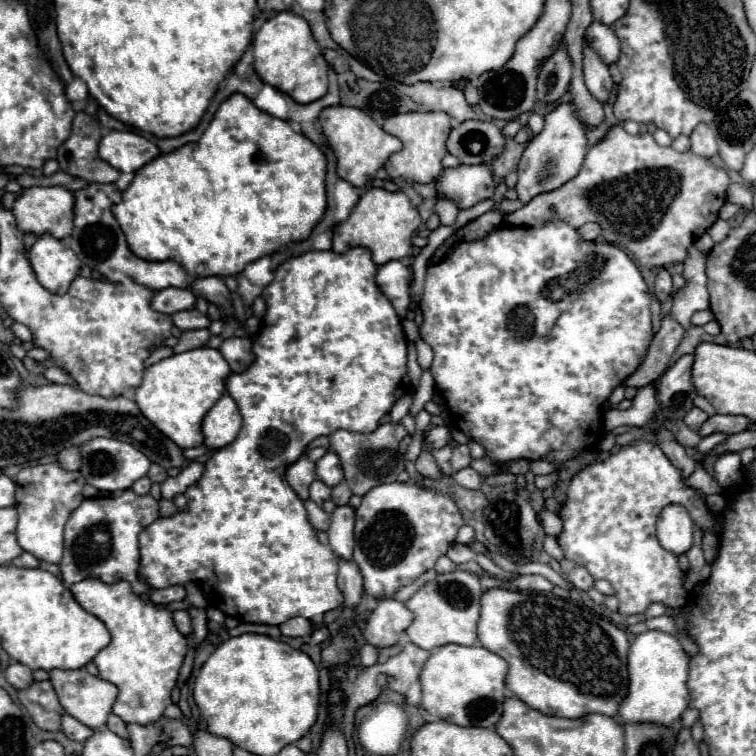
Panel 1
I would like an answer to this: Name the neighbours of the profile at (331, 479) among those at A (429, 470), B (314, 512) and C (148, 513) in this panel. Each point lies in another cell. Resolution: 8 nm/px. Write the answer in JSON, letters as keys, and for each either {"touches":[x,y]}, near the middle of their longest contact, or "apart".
{"A":"apart","B":"apart","C":"apart"}

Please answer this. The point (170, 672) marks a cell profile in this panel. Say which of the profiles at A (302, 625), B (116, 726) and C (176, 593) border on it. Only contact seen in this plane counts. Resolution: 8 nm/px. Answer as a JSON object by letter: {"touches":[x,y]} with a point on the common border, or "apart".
{"A":"apart","B":{"touches":[120,717]},"C":{"touches":[155,603]}}

